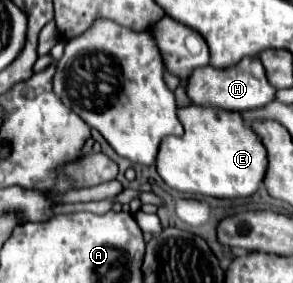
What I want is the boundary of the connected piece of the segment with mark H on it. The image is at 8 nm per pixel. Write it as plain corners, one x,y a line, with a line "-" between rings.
247,57
241,59
241,63
225,69
215,69
211,65
197,67
185,81
185,93
197,105
217,105
227,111
249,111
265,107
265,103
271,103
275,99
275,89
267,81
261,61

